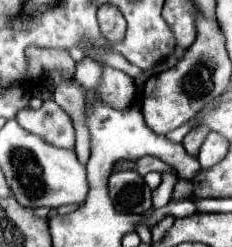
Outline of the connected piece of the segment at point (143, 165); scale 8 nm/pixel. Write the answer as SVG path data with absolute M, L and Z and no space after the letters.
M144 156L144 158L140 158L140 160L136 162L136 170L138 170L140 176L146 176L146 174L152 172L152 170L160 170L160 172L172 172L172 174L176 174L176 170L174 170L170 164L162 164L162 160L152 158L152 156Z

